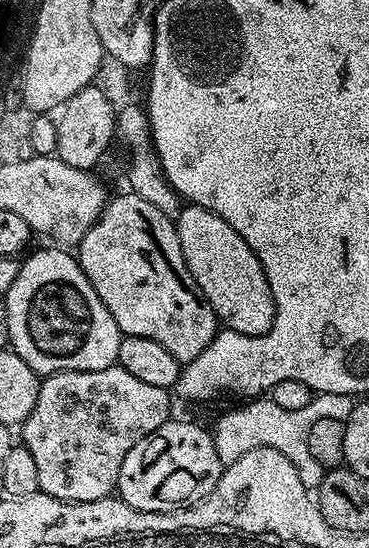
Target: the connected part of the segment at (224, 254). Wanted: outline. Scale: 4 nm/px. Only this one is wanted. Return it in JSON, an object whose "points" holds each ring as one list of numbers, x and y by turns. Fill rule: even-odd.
{"points":[[184,204,178,217,174,218,174,223,177,239,181,239,181,255,185,255,185,263,193,279,197,279,199,292,213,307,220,322,235,333,244,333,250,337,268,333,275,315,275,300,265,279,263,265,249,247,249,243,245,243,245,239,241,239,241,235,237,235,237,231,233,231,233,227,225,223,225,219,221,219,221,215,200,205]]}

